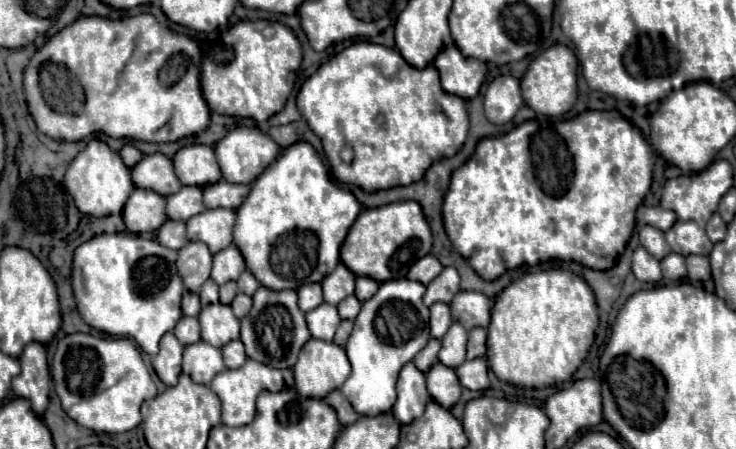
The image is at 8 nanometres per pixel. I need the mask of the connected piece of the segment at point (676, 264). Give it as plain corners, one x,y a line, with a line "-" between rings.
678,253
666,255
660,261
660,265
662,265
664,277
670,279
670,281
680,281
680,279
686,277
686,259
682,255
678,255

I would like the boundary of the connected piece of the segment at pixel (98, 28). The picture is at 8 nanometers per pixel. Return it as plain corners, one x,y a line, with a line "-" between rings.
142,13
122,21
112,21
104,17
80,17
64,27
58,35
54,35
40,51
36,51
36,55
24,69
24,93
28,109
38,129
44,135
52,133
52,139
56,139
56,133
60,133
60,125
56,125
56,121
68,121
68,115
54,113
48,105
44,105
38,85
38,71
40,65
46,61
62,63
72,69
76,77
80,77
80,85
84,87
84,115
88,115
88,125
92,125
92,133
106,133
114,139
126,137
148,143
178,141
204,131
210,123
210,109
200,91
200,57
202,55
196,41
160,25
150,13

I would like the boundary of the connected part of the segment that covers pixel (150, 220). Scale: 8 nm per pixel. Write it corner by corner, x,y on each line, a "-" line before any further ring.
134,189
124,205
122,217
132,233
156,231
168,217
164,213
166,199
148,189

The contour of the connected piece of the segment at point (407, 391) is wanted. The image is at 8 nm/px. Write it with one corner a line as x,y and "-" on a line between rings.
414,363
404,365
396,389
398,399
396,405
392,407
392,413
398,423
408,425
408,421
414,421
416,417
420,417
420,413
424,413
424,405
430,401
424,373
420,373

